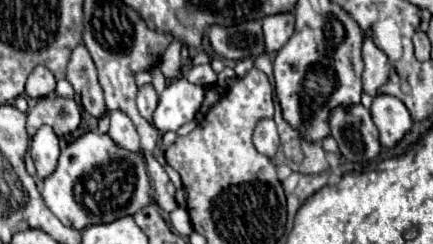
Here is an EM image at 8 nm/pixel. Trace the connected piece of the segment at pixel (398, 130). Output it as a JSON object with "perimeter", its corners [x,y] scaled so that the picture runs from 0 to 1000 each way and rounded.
{"perimeter":[[[905,389],[868,398],[855,463],[878,537],[878,586],[887,602],[910,602],[919,578],[928,578],[956,504],[938,430]]]}

